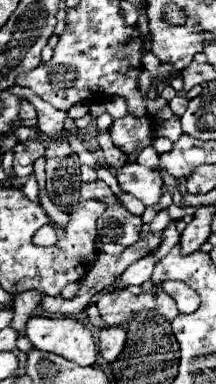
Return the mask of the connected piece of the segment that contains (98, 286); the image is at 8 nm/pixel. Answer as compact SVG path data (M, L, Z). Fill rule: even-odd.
M146 231L146 235L144 235L140 241L136 241L136 243L130 245L130 247L126 247L120 255L98 253L98 259L96 259L94 267L90 269L90 273L86 275L86 279L80 283L80 289L78 289L78 293L76 293L72 299L64 299L62 295L56 295L56 297L42 295L42 299L40 299L40 307L42 307L44 311L48 311L48 313L58 313L58 315L76 315L76 313L84 311L96 293L104 293L104 291L108 291L108 289L112 289L112 287L116 285L118 277L124 273L124 269L126 269L128 265L132 265L132 261L138 261L140 257L144 257L144 253L156 253L158 247L160 247L160 243L162 243L162 239L164 239L162 233L154 235L154 233Z

